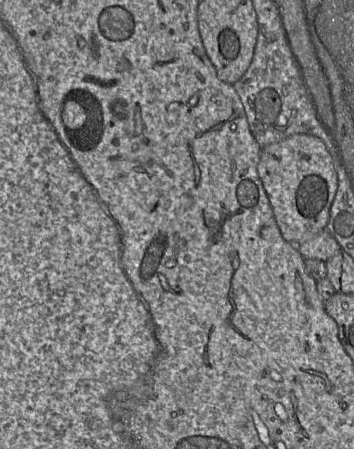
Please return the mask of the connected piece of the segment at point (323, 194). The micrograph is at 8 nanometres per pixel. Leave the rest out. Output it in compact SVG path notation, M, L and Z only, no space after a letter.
M295 134L265 146L257 172L284 240L300 244L326 229L338 180L332 156L322 140L308 134Z

